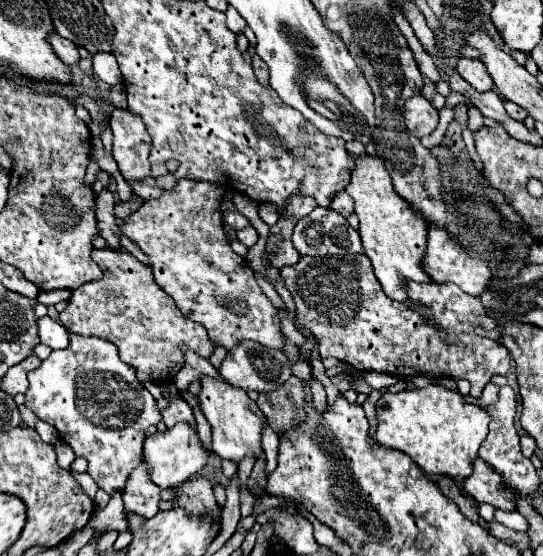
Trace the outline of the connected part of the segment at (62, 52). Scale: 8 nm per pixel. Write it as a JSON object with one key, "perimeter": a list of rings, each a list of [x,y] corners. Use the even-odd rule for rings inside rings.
{"perimeter":[[[54,32],[48,36],[48,42],[50,42],[52,50],[56,52],[56,56],[58,56],[64,64],[72,66],[72,64],[76,64],[76,62],[80,60],[78,48],[74,46],[74,42],[70,42],[70,40],[66,40],[66,38],[60,38],[60,36],[54,34]]]}

